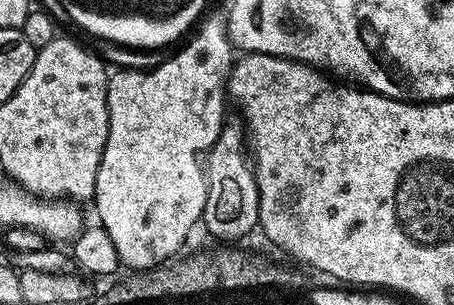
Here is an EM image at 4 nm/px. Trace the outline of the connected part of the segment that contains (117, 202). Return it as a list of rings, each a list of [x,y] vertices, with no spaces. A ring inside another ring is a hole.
[[[225,16],[208,17],[199,24],[200,32],[173,59],[149,71],[113,70],[108,77],[108,136],[98,165],[94,204],[99,226],[110,233],[121,264],[133,272],[167,264],[187,241],[192,226],[204,218],[206,181],[202,156],[218,141],[224,128],[228,74],[234,62]]]

